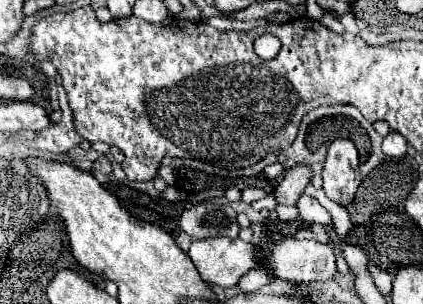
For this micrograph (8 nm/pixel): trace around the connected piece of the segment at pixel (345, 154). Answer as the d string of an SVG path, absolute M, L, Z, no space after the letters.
M349 139L333 141L327 149L327 159L323 167L323 191L329 199L347 207L357 187L361 185L359 173L359 153Z

